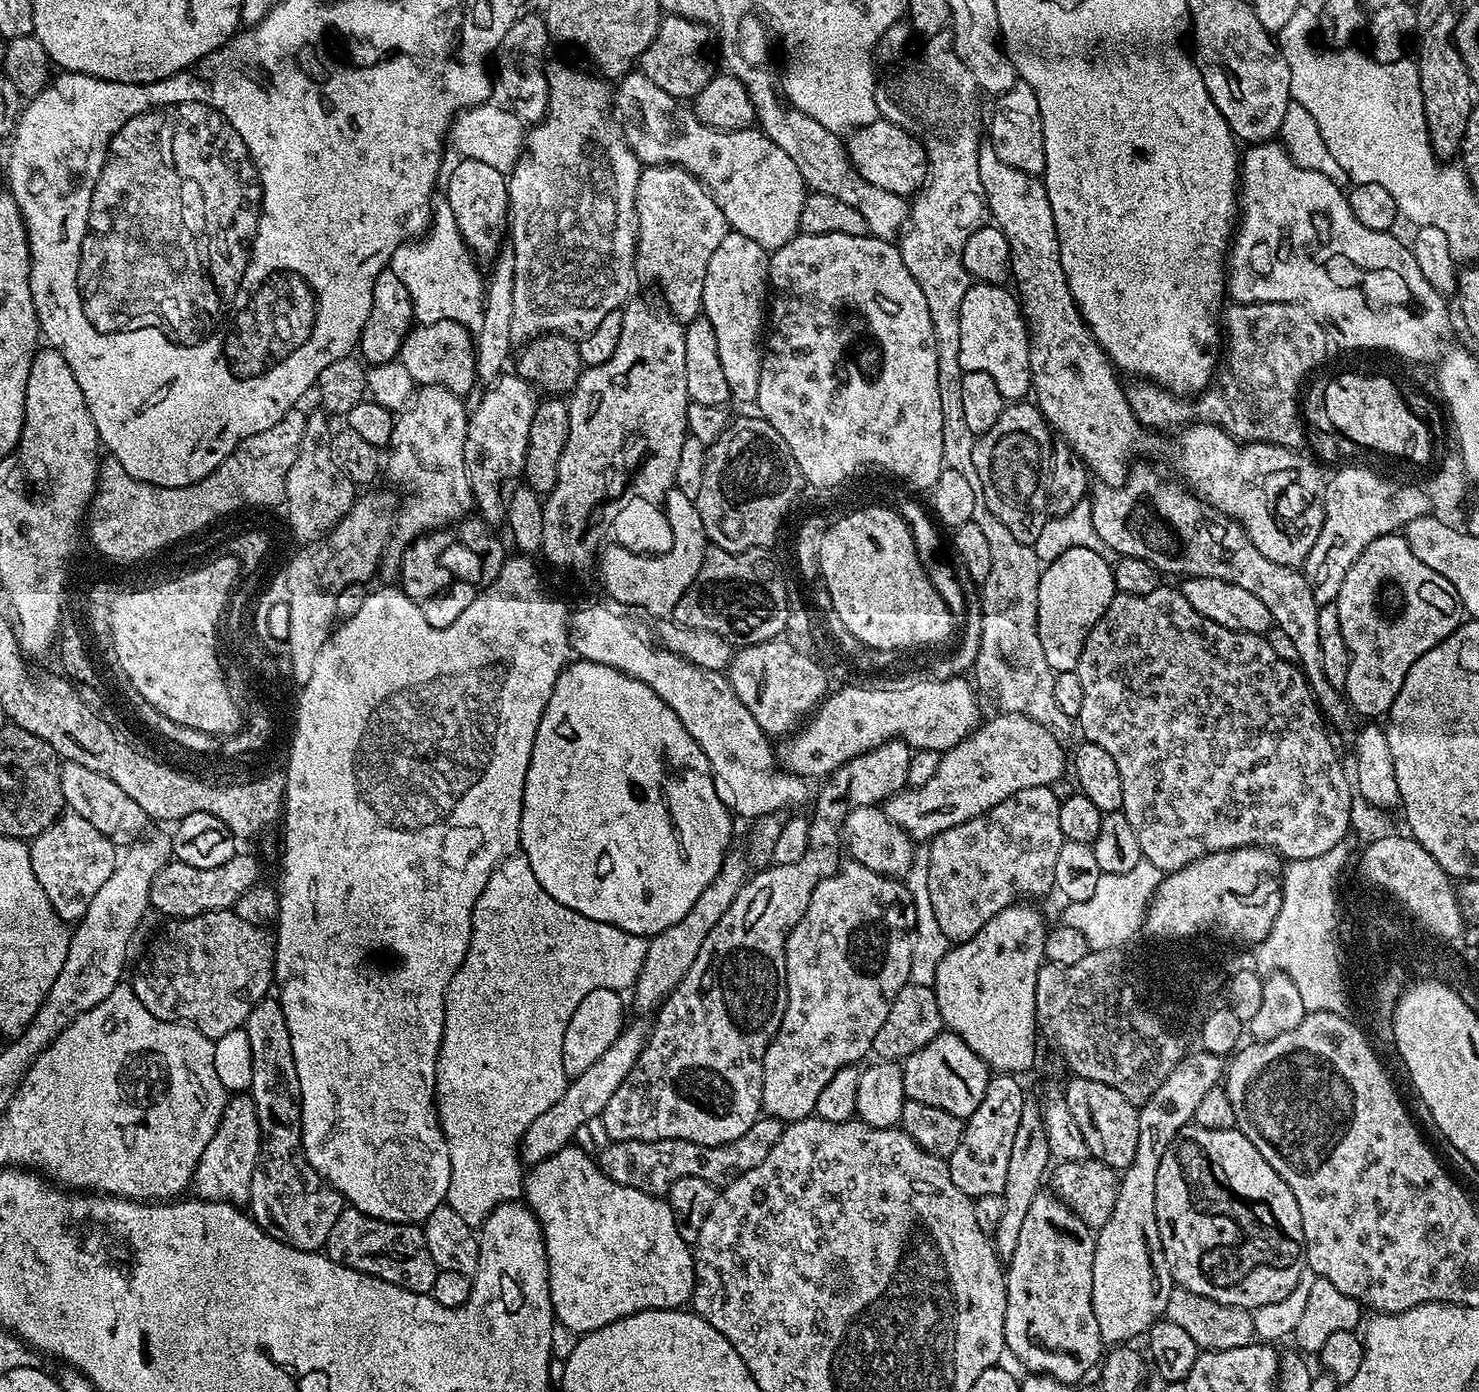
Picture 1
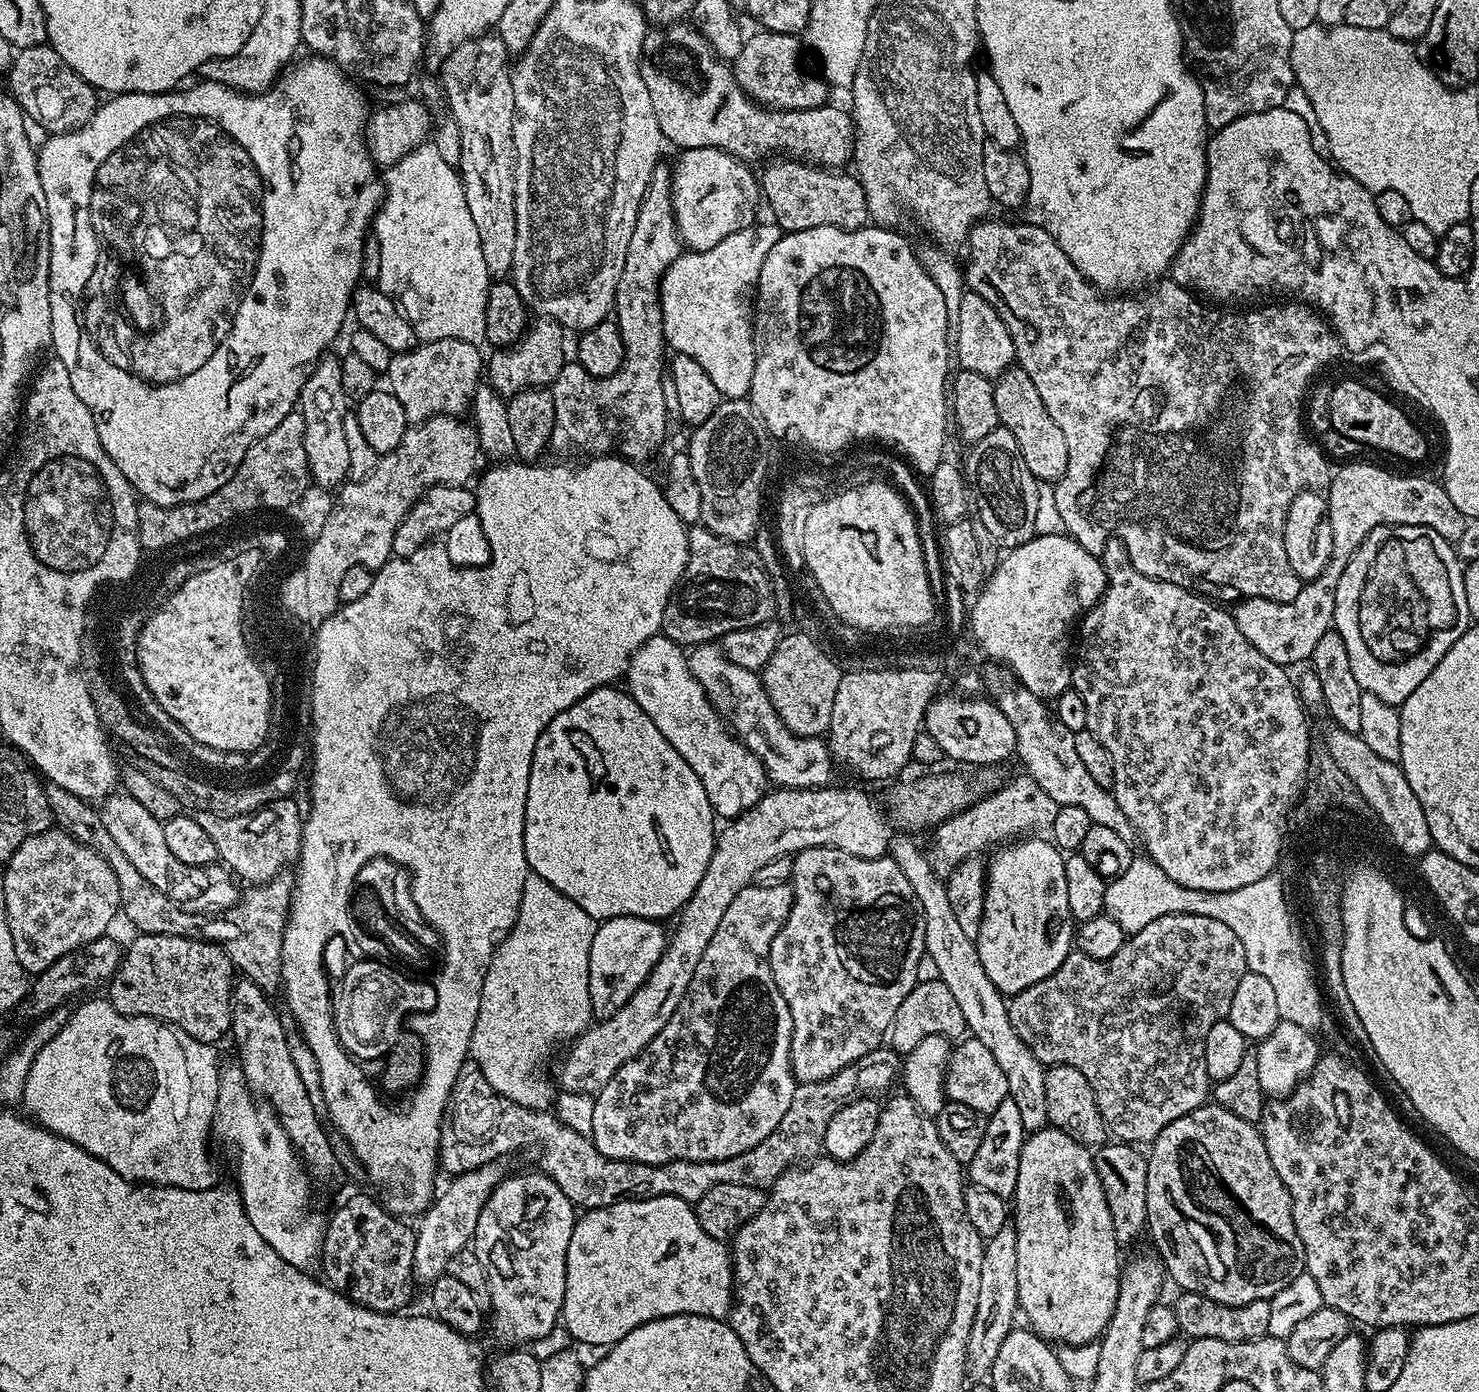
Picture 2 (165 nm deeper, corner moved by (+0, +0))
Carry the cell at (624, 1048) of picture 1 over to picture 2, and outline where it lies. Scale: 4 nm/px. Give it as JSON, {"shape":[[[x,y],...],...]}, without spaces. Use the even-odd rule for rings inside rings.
{"shape":[[[497,1162],[453,1175],[449,1179],[452,1181],[445,1186],[444,1193],[442,1193],[442,1188],[439,1195],[419,1217],[420,1228],[418,1224],[414,1242],[414,1270],[412,1271],[417,1285],[431,1286],[439,1276],[447,1273],[450,1258],[471,1245],[482,1206],[488,1201],[493,1190],[506,1179],[504,1166],[503,1163]]]}

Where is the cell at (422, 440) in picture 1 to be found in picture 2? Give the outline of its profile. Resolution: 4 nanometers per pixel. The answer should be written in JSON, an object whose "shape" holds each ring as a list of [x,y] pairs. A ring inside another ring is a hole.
{"shape":[[[442,339],[419,343],[410,351],[393,353],[390,366],[384,373],[388,380],[388,390],[394,394],[406,413],[410,424],[420,423],[429,420],[434,415],[460,416],[471,405],[471,398],[474,397],[476,387],[481,383],[484,372],[484,356],[481,356],[481,349],[468,342],[458,339]]]}

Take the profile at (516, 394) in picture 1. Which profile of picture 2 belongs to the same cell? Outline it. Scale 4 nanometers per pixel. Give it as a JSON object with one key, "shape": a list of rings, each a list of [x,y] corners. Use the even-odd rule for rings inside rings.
{"shape":[[[536,318],[529,323],[525,333],[516,343],[509,348],[497,348],[488,356],[486,360],[486,380],[492,385],[492,388],[505,398],[518,394],[527,388],[548,388],[558,378],[562,366],[566,363],[564,356],[564,335],[566,329],[564,325],[559,324],[557,320],[547,318]]]}

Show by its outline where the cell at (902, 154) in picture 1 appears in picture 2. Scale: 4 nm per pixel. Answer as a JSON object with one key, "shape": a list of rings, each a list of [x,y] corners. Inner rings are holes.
{"shape":[[[691,23],[670,24],[657,32],[660,32],[656,36],[657,44],[652,34],[644,37],[640,73],[642,82],[646,82],[646,90],[650,90],[650,102],[654,102],[658,126],[669,145],[677,144],[677,149],[680,150],[717,148],[745,162],[760,160],[768,155],[771,157],[773,154],[787,154],[789,157],[829,170],[843,169],[844,163],[853,159],[857,130],[853,117],[845,109],[844,113],[842,109],[832,108],[833,106],[785,112],[780,112],[777,108],[766,108],[745,94],[742,86],[738,86],[731,67],[720,59],[719,54],[709,46],[705,36]]]}

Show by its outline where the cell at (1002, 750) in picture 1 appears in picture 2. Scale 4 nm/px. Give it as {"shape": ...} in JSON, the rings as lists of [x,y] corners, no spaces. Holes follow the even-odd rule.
{"shape":[[[940,772],[937,776],[924,776],[921,780],[916,780],[913,784],[900,784],[888,796],[888,820],[880,813],[880,808],[867,796],[864,792],[859,792],[856,788],[836,788],[837,786],[817,786],[815,788],[782,788],[777,787],[775,790],[765,791],[764,797],[758,801],[754,806],[750,806],[745,812],[740,813],[738,816],[731,817],[727,821],[728,824],[719,829],[716,837],[716,845],[714,846],[714,854],[710,858],[710,866],[706,870],[706,874],[702,874],[702,882],[698,882],[698,890],[694,890],[694,894],[684,907],[678,913],[678,919],[675,921],[676,933],[667,937],[664,950],[661,952],[660,957],[656,960],[656,965],[648,971],[648,975],[644,978],[644,984],[640,989],[629,998],[626,1006],[622,1006],[612,1016],[605,1016],[599,1022],[593,1023],[591,1026],[585,1027],[580,1035],[571,1041],[568,1053],[564,1056],[564,1061],[560,1064],[560,1084],[559,1087],[566,1092],[588,1092],[591,1094],[598,1093],[602,1090],[602,1086],[606,1086],[606,1082],[610,1082],[610,1078],[614,1078],[614,1074],[618,1074],[618,1070],[622,1070],[622,1066],[626,1066],[626,1062],[630,1062],[642,1050],[646,1050],[646,1046],[650,1046],[650,1042],[658,1034],[658,1030],[662,1030],[662,1026],[666,1026],[666,1022],[670,1022],[670,1014],[674,1014],[674,1010],[678,1010],[678,1002],[682,1002],[682,998],[686,994],[686,990],[690,986],[690,978],[694,978],[694,970],[698,967],[699,960],[702,959],[702,953],[705,952],[706,946],[710,946],[710,938],[714,938],[714,930],[718,930],[718,922],[722,922],[722,917],[726,914],[726,906],[730,906],[730,902],[743,890],[753,883],[758,874],[758,870],[762,870],[762,866],[766,866],[766,862],[774,862],[774,858],[779,856],[795,857],[796,853],[806,850],[807,848],[837,848],[846,854],[854,854],[862,858],[878,858],[879,856],[887,856],[890,852],[890,845],[894,839],[892,833],[892,824],[896,828],[901,828],[901,833],[916,834],[912,832],[920,832],[923,828],[928,830],[935,829],[937,824],[948,820],[954,814],[958,814],[962,810],[966,810],[971,804],[975,804],[982,796],[981,790],[976,789],[976,784],[968,776],[963,776],[960,772]]]}

